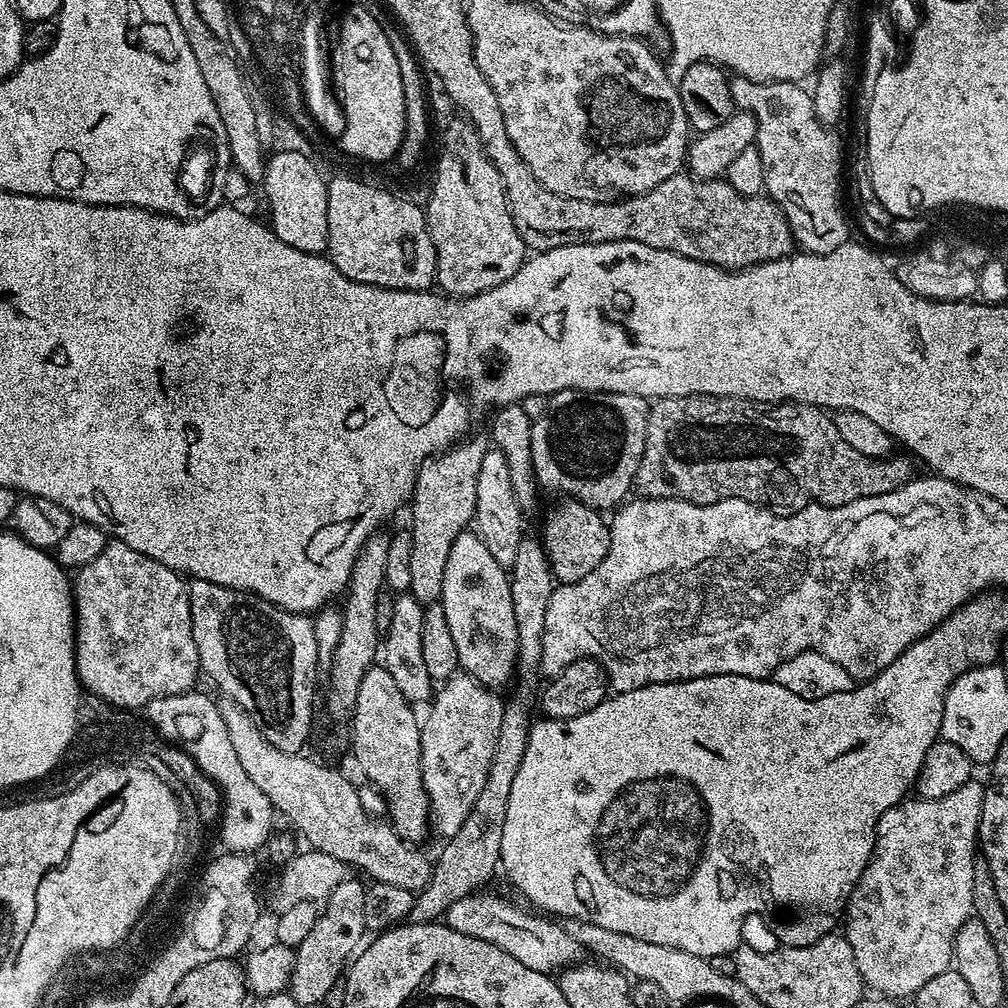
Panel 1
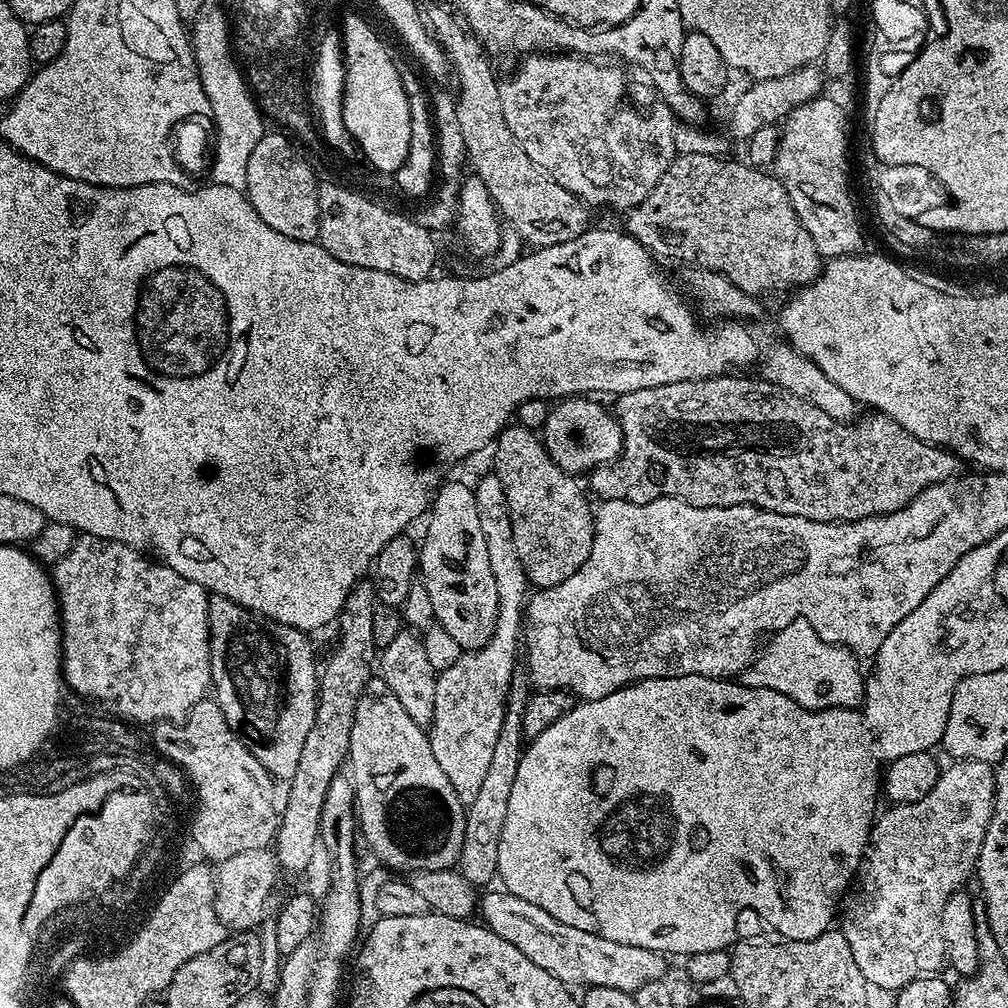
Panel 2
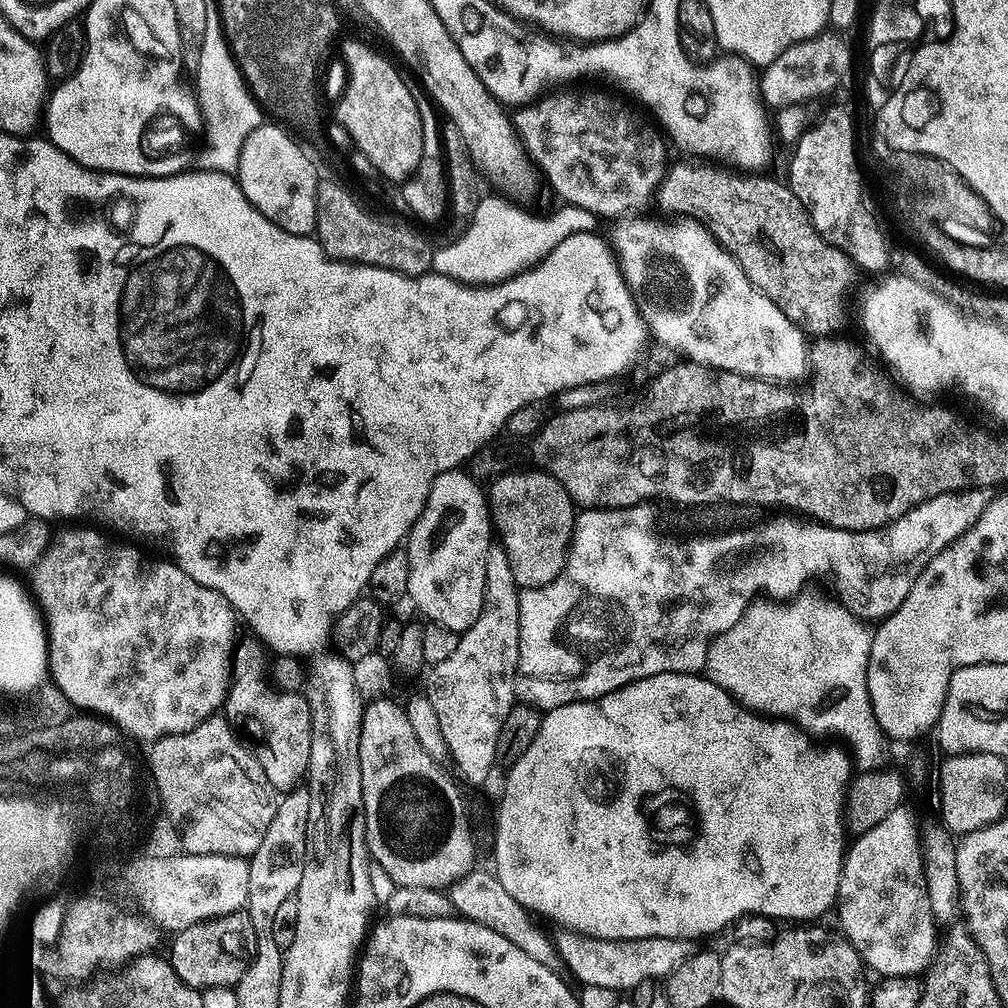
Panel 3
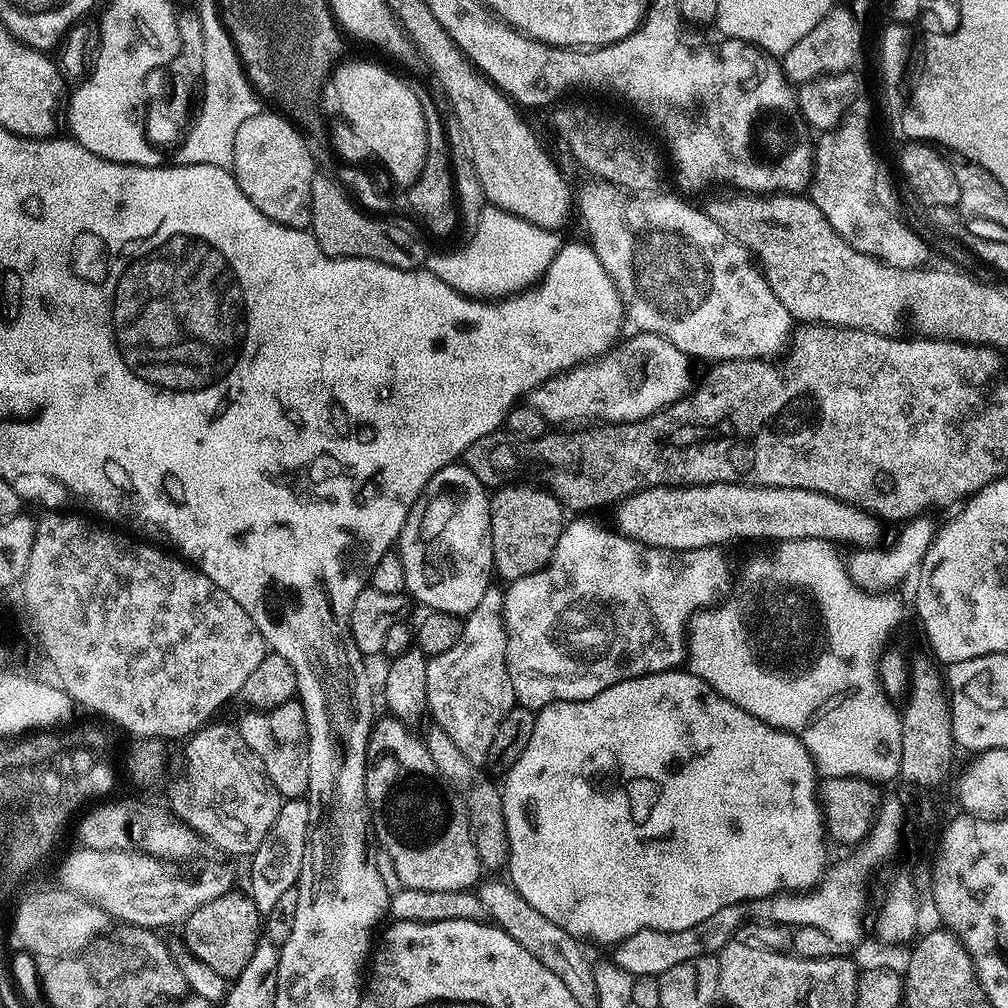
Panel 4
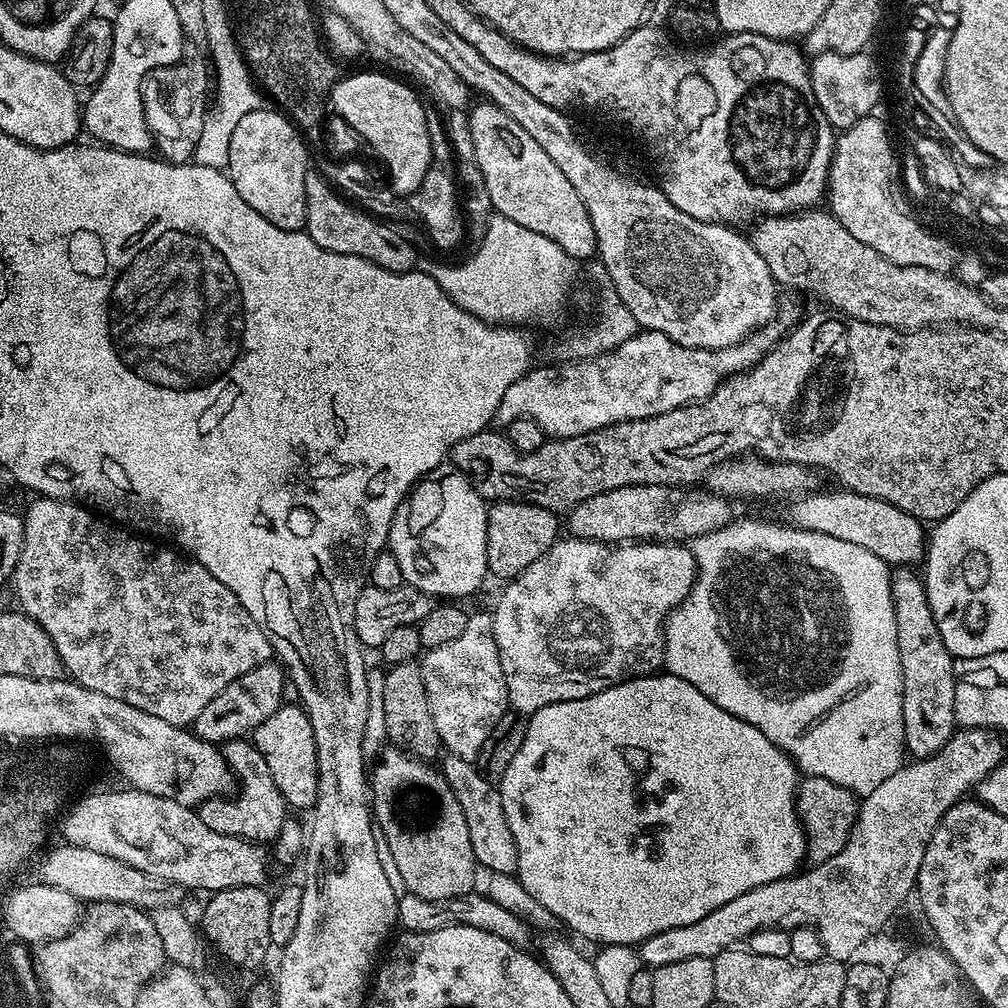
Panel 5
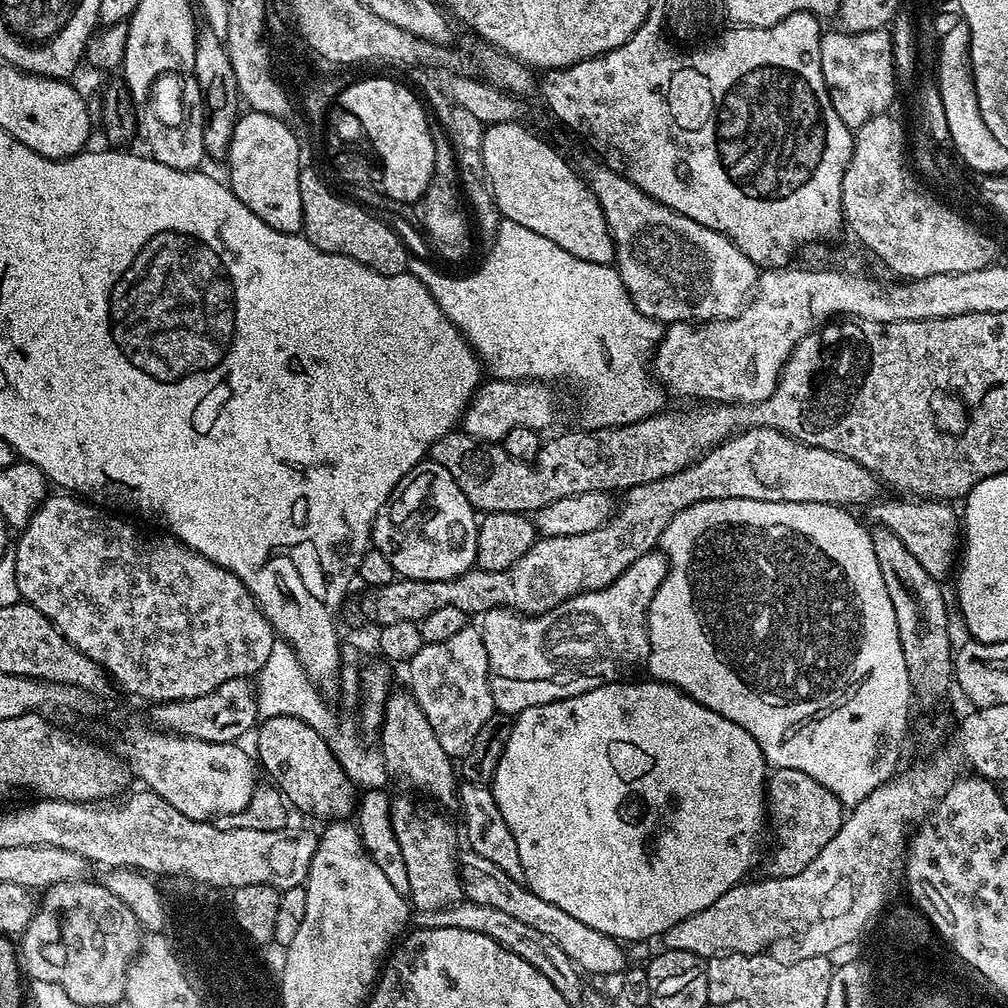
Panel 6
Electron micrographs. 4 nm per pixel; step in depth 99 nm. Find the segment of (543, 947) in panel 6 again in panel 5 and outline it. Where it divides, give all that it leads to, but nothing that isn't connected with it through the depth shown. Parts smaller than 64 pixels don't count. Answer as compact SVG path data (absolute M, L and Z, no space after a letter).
M470 890L466 895L458 895L448 899L423 899L421 896L412 893L403 893L397 899L397 923L405 931L429 932L430 930L444 929L446 925L473 926L478 930L485 930L502 938L516 947L527 947L530 940L529 925L505 910L497 903L491 902L488 898L478 895L476 891Z

